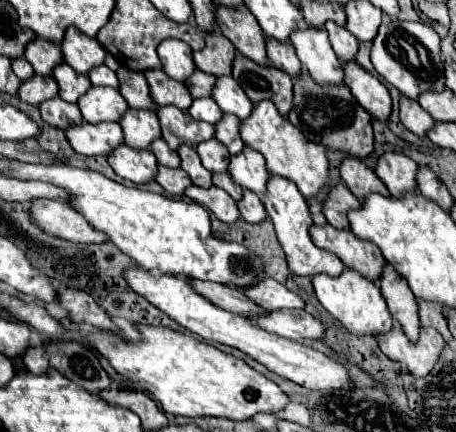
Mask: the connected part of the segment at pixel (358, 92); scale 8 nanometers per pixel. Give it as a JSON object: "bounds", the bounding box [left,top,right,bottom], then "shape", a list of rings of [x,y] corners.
{"bounds":[343,63,391,123],"shape":[[[343,63],[345,85],[355,95],[357,103],[371,113],[379,123],[387,123],[391,115],[391,97],[387,87],[373,75],[369,75],[359,63]]]}

